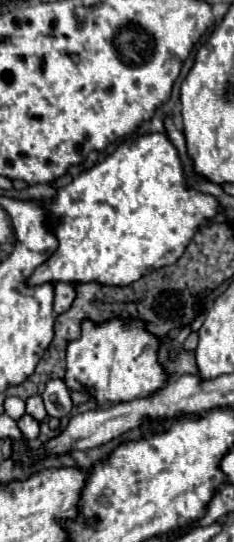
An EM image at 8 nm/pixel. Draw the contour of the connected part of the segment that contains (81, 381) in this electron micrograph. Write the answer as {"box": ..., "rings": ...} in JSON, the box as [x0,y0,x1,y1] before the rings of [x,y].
{"box":[67,319,165,403],"rings":[[[113,319],[103,325],[83,321],[79,339],[67,347],[67,375],[69,389],[85,387],[99,403],[121,403],[135,397],[147,397],[159,391],[165,383],[163,367],[157,363],[159,341],[147,333],[139,321]]]}

